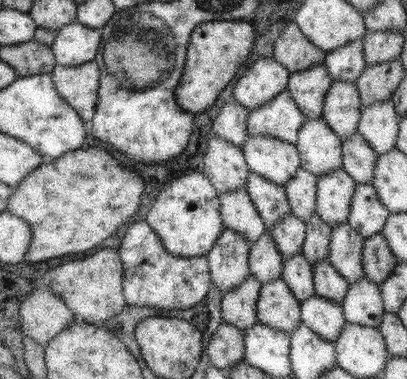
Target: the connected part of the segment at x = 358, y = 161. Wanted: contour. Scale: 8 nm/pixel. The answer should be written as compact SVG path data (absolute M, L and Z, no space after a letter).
M355 132L342 143L343 169L351 175L356 184L371 184L377 165L377 152L365 138Z

